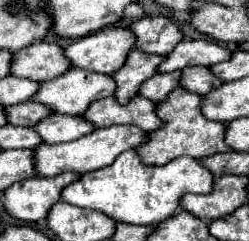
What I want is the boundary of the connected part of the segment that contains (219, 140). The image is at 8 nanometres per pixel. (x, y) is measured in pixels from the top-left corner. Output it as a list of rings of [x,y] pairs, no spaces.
[[[179,87],[167,95],[167,101],[157,103],[157,117],[163,119],[163,127],[147,133],[147,141],[143,145],[139,145],[139,149],[135,149],[145,165],[165,165],[167,161],[171,161],[179,155],[203,159],[203,157],[211,157],[215,153],[229,151],[229,147],[223,141],[225,123],[209,121],[207,117],[203,117],[199,111],[199,101],[201,101],[199,95],[187,93],[185,89]]]

